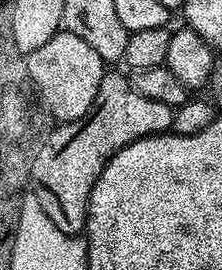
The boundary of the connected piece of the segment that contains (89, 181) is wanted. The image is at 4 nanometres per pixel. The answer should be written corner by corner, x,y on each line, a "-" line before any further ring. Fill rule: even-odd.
106,72
99,84
99,96
88,112
74,122
62,122
49,131
45,146
33,162
31,192
43,204
43,212
68,234
80,235
89,221
89,197
103,168
121,149
151,134
167,134
173,128
174,107
159,100
147,100
135,92
132,81

